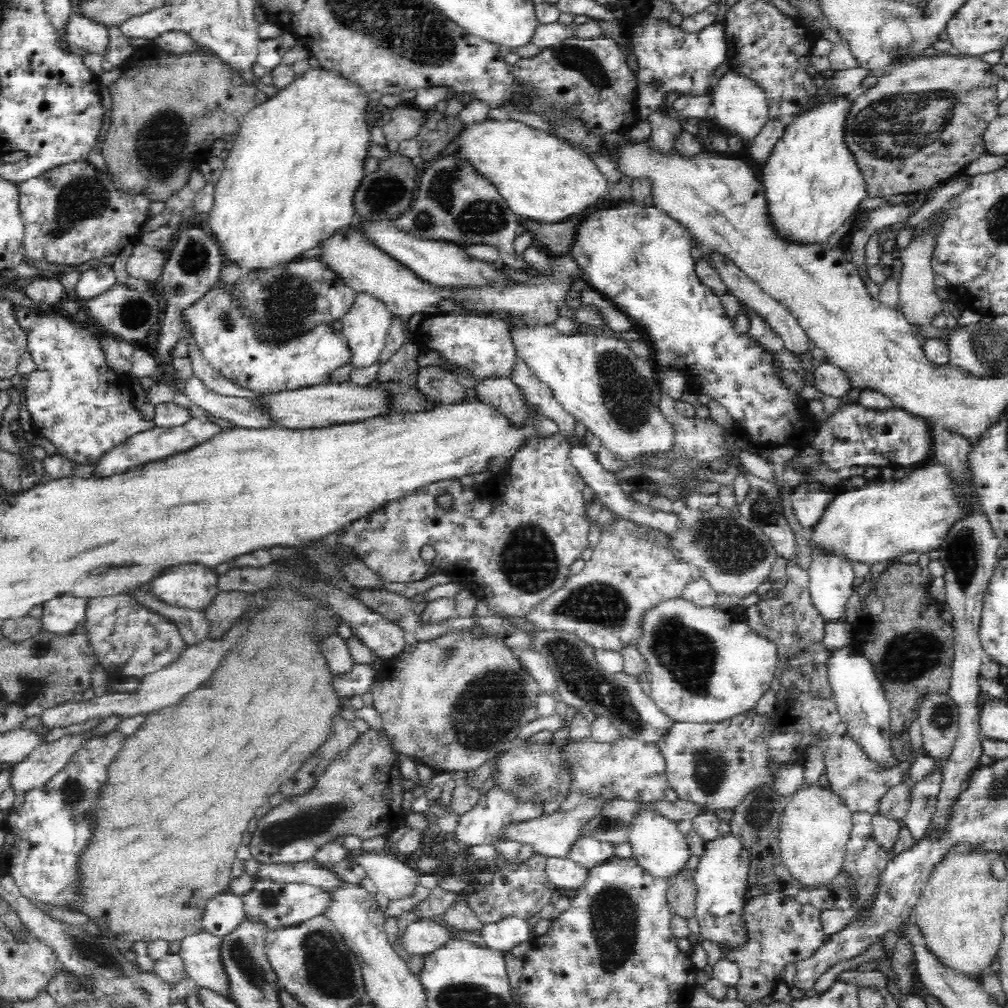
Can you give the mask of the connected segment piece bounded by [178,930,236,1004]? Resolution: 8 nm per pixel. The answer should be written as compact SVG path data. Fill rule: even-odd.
M204 930L181 940L179 955L193 988L208 989L236 1004L231 979L223 963L221 938Z

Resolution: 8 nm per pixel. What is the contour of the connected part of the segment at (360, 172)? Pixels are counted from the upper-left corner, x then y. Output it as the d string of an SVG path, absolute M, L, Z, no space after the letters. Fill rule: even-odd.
M318 67L309 69L284 90L279 90L273 97L269 97L268 102L256 106L244 116L236 140L228 146L229 155L225 161L222 177L215 184L214 204L208 216L211 236L218 243L222 256L226 256L232 264L244 268L245 274L276 269L279 266L291 264L292 261L301 260L298 256L302 252L318 247L323 240L329 239L337 230L342 230L356 219L352 198L366 175L363 160L368 156L369 147L372 144L365 119L369 102L368 94L358 90L353 82L345 81L344 78L338 78L336 74Z

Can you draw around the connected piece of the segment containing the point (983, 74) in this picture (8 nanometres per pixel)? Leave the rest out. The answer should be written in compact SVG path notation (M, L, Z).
M960 55L954 56L928 56L917 58L906 62L902 66L897 66L890 73L884 76L878 76L877 84L866 91L861 92L856 100L853 100L852 110L848 112L848 125L846 130L847 145L851 147L852 154L855 154L859 163L859 169L864 174L864 183L868 183L868 195L890 196L907 195L927 192L929 189L938 187L962 173L973 160L982 156L986 152L983 132L985 128L998 117L998 106L1000 104L997 98L997 85L1000 78L992 72L992 66L986 64L978 55Z

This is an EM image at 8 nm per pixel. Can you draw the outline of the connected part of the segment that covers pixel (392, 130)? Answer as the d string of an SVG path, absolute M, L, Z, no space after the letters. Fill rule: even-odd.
M396 108L391 112L392 120L383 126L385 138L392 146L415 138L427 117L426 112L412 108Z

